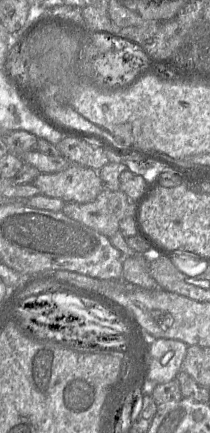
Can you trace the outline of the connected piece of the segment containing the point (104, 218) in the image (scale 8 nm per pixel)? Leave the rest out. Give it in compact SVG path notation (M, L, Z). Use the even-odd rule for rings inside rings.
M106 188L90 203L65 203L62 213L110 238L120 230L120 224L124 217L134 215L135 204L136 201L134 201L128 189Z

